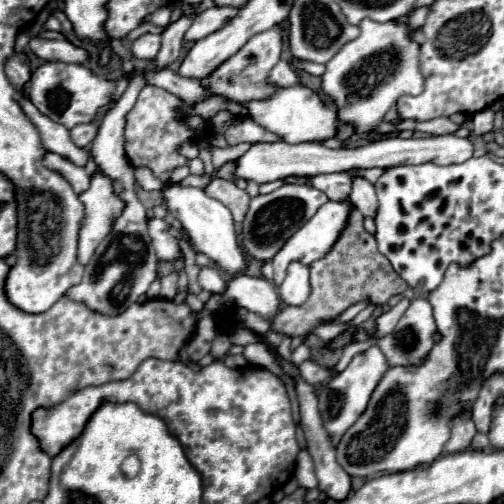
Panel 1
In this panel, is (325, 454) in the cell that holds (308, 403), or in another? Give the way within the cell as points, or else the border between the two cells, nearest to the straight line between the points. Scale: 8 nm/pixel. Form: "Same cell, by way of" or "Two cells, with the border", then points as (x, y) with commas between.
Same cell, by way of (314, 429)

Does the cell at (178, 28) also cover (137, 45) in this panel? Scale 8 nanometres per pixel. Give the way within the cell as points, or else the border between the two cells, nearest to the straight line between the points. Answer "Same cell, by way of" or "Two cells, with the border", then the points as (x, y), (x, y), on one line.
Two cells, with the border (152, 63), (156, 59), (156, 54), (158, 54), (161, 48), (161, 34)

